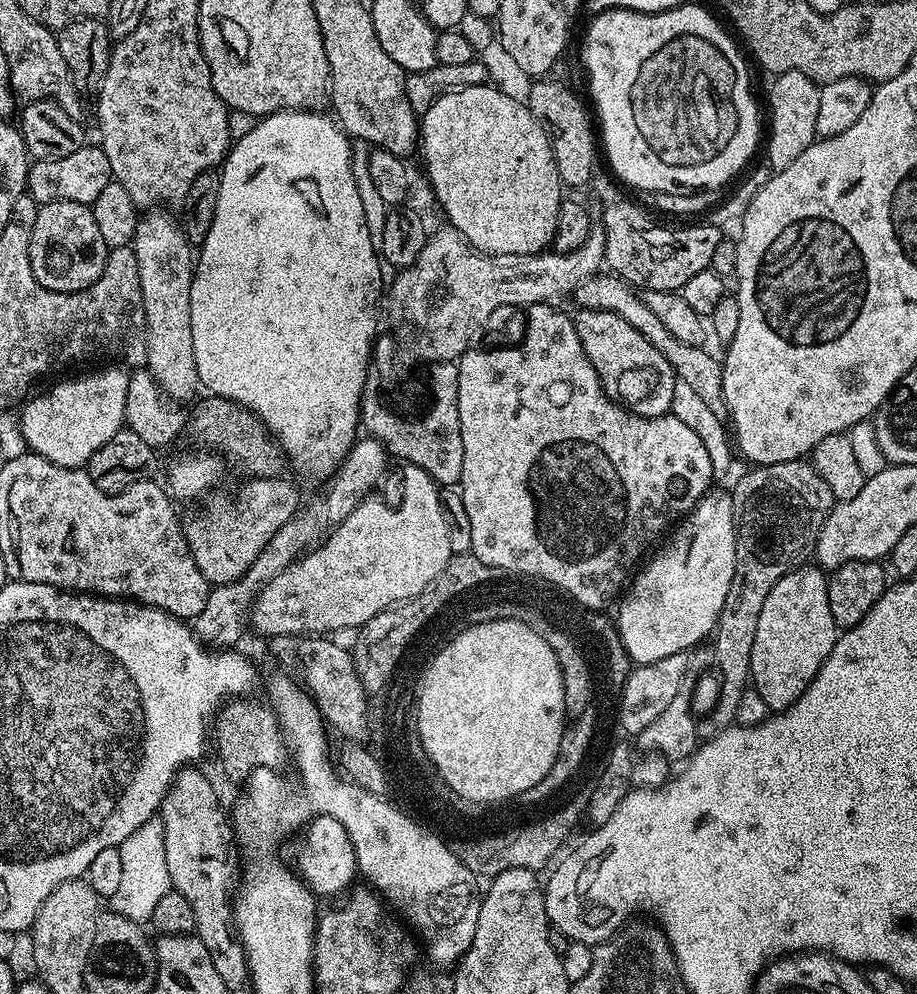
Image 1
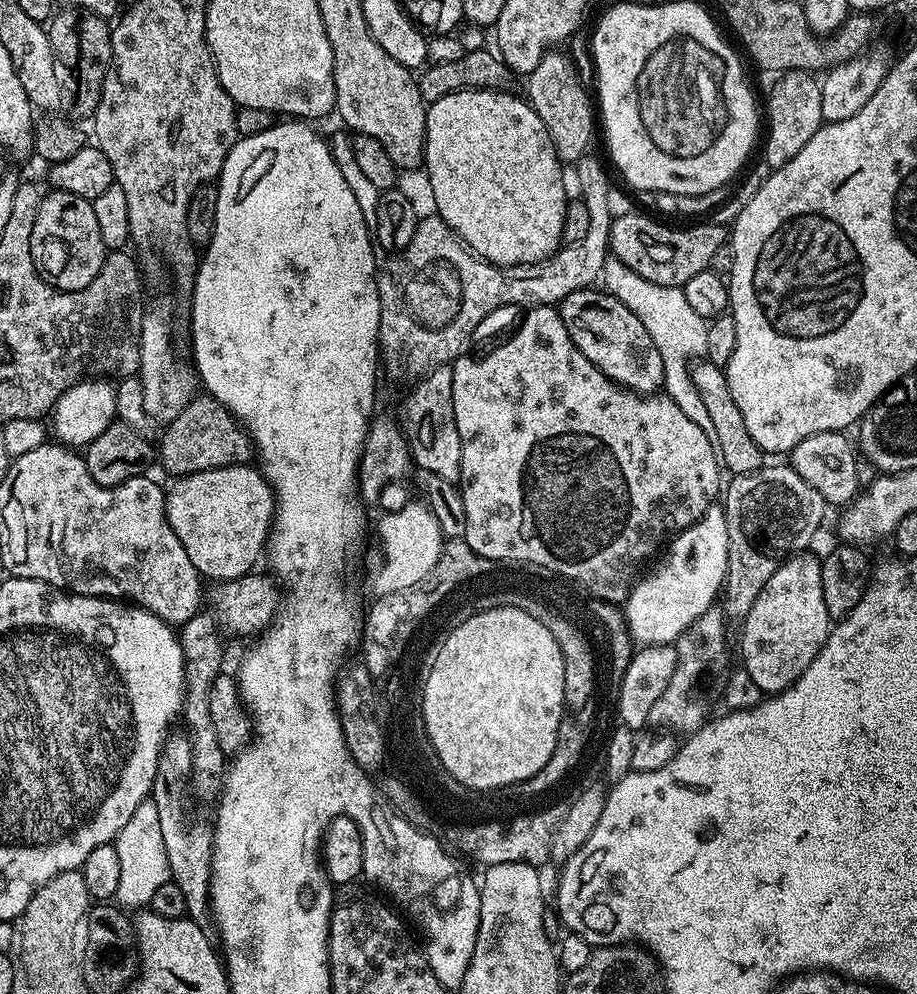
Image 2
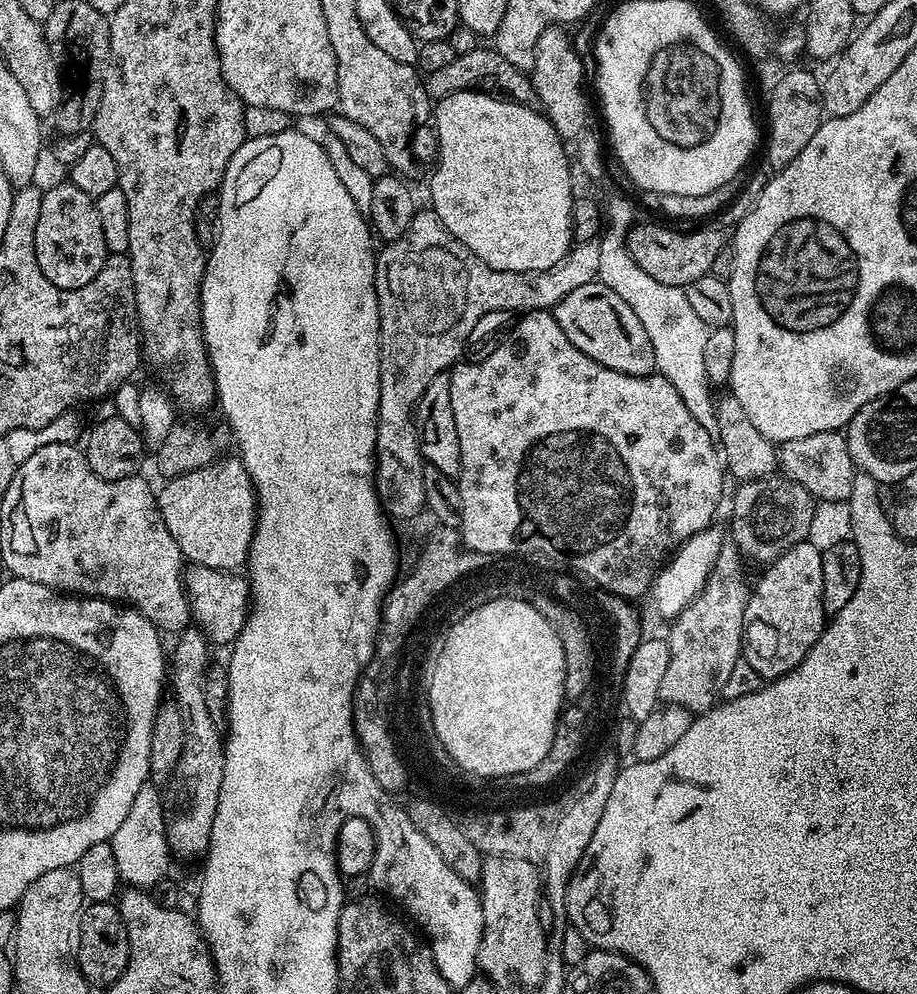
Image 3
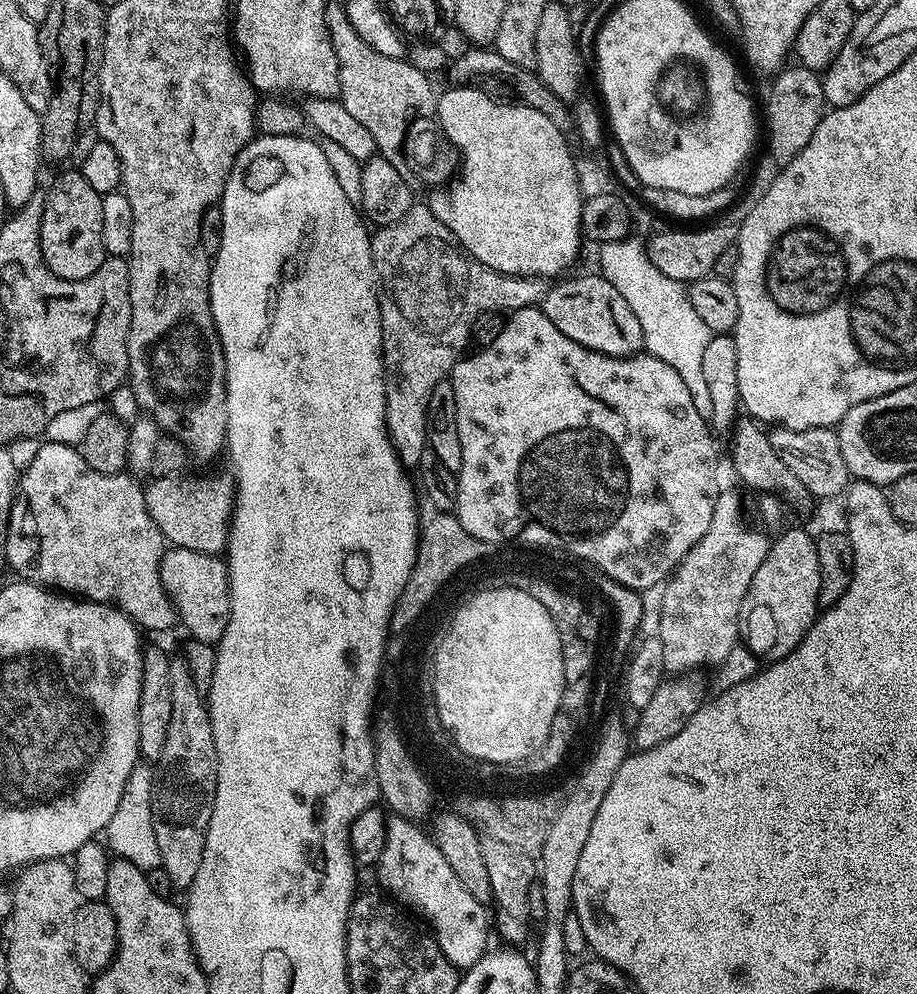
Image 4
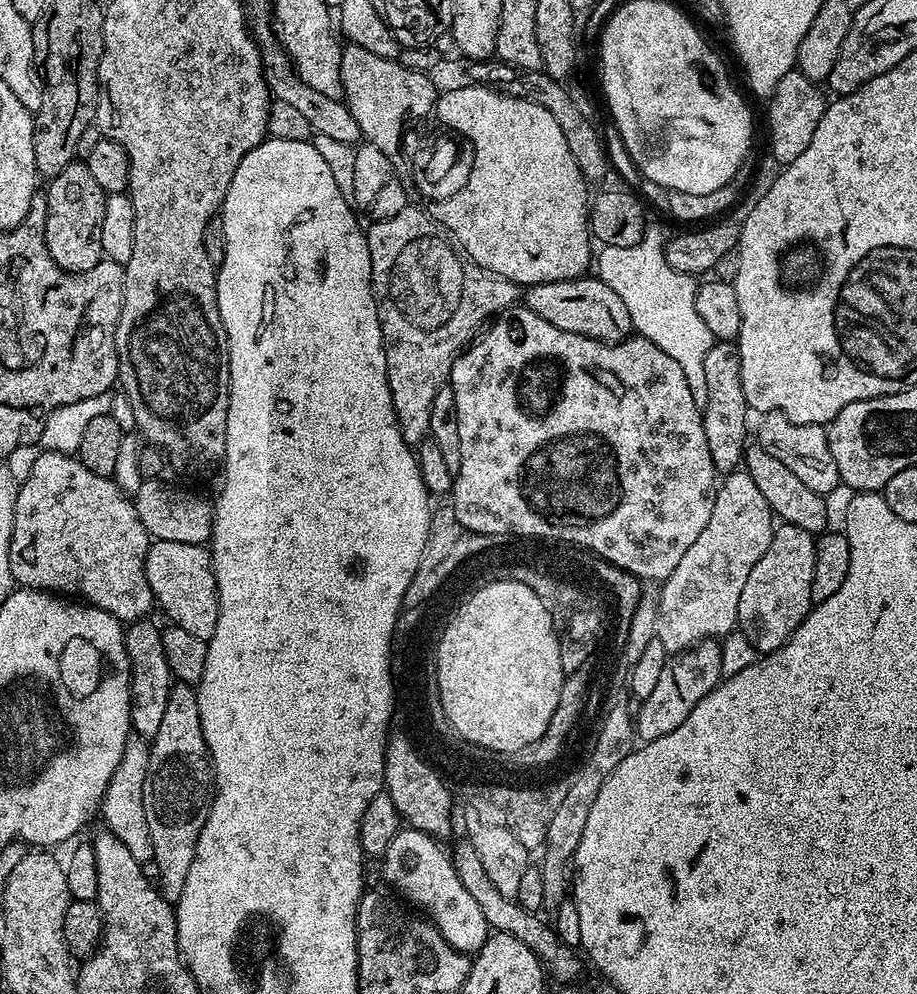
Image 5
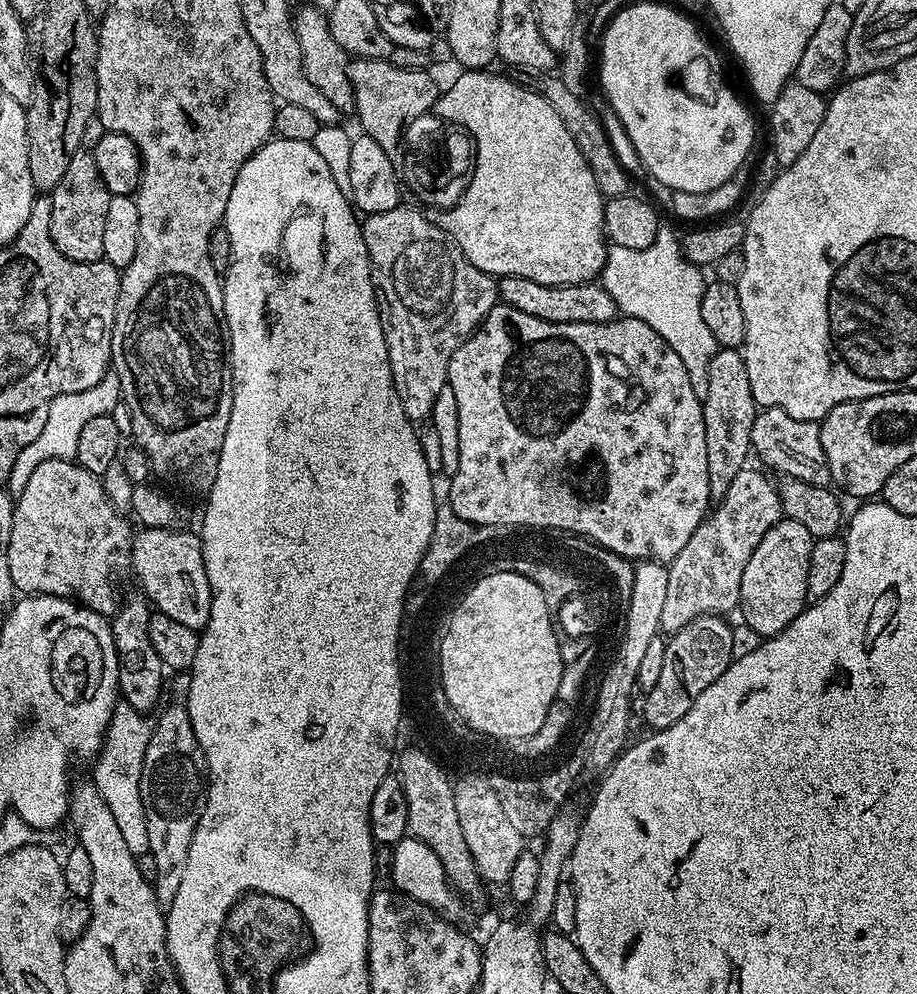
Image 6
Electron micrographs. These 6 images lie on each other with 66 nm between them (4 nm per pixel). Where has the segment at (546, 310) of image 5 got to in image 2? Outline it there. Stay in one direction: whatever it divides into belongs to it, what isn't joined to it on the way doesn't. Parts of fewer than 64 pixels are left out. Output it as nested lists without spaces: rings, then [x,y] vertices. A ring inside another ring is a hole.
[[[585,290],[560,301],[558,311],[574,346],[590,358],[595,368],[612,383],[637,394],[656,394],[664,387],[662,357],[639,318],[607,291]]]

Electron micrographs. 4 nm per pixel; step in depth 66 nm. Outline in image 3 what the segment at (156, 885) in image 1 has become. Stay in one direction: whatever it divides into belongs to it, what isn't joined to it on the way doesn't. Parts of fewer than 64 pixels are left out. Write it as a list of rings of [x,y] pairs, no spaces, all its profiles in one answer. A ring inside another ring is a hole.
[[[149,782],[138,790],[134,798],[134,806],[130,806],[130,814],[122,821],[122,826],[114,830],[111,838],[114,850],[114,862],[118,862],[118,874],[125,885],[133,888],[151,889],[152,885],[165,879],[170,861],[168,839],[164,830],[164,801],[162,792]]]

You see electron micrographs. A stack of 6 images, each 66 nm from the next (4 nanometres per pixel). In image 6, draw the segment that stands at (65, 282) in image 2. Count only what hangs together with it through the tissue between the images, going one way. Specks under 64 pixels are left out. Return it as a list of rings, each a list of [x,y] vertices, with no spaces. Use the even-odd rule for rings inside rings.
[[[81,150],[72,155],[62,182],[54,186],[52,213],[50,214],[50,238],[54,246],[66,258],[74,262],[94,262],[104,259],[102,237],[106,231],[106,210],[110,210],[112,193],[106,190],[102,174],[98,174],[98,162],[94,162],[91,151]]]

